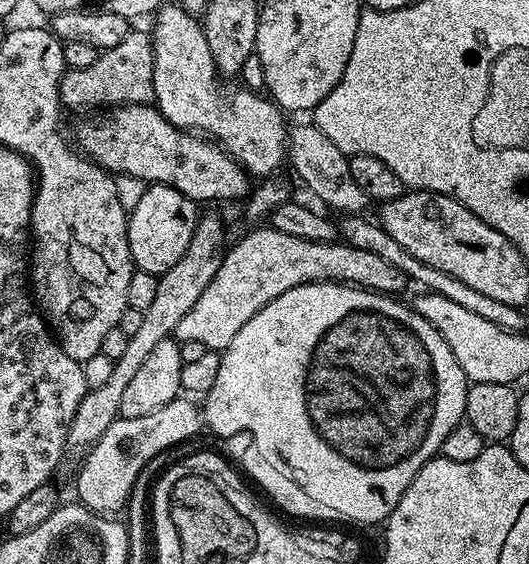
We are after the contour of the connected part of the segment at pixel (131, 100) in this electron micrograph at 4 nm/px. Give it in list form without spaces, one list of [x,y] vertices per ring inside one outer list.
[[[129,29],[126,40],[114,48],[97,53],[94,64],[86,68],[65,69],[60,81],[61,107],[84,110],[87,106],[115,108],[142,106],[154,99],[154,48],[147,29]]]

